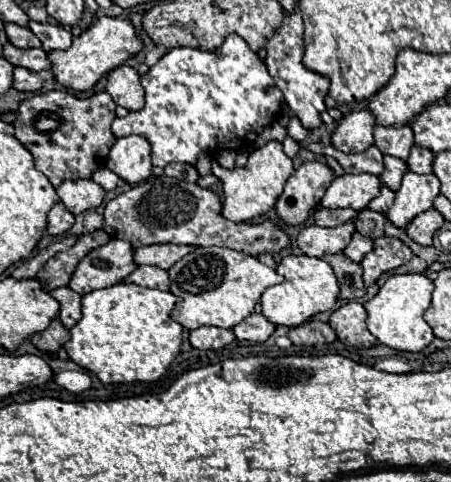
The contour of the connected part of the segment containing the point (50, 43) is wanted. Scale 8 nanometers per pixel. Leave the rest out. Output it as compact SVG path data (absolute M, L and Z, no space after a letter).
M29 22L31 32L41 40L43 50L51 52L51 50L67 50L71 46L71 32L65 30L63 26L53 26L53 24L39 24L39 22Z

